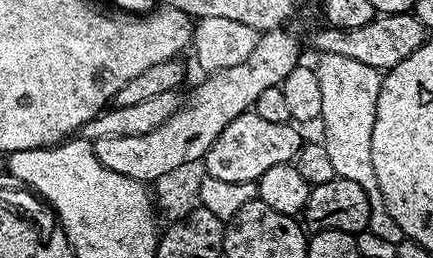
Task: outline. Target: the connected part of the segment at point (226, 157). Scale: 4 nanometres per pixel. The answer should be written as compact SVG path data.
M255 110L241 113L213 141L213 145L203 154L201 167L204 167L206 178L234 183L255 183L273 165L290 163L303 148L304 136L299 136L300 128L294 122L276 125L273 121L264 121Z

